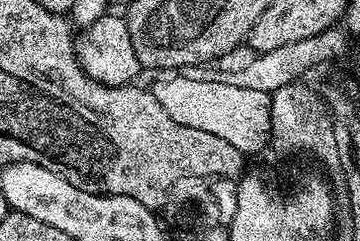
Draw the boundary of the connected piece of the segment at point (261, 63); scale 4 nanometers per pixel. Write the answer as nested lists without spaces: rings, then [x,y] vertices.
[[[327,29],[321,35],[317,35],[313,39],[301,39],[301,43],[289,43],[285,47],[277,47],[277,51],[265,51],[264,53],[255,53],[252,56],[252,61],[244,63],[240,69],[215,69],[219,67],[208,67],[207,65],[186,65],[177,70],[177,73],[185,79],[207,80],[209,83],[227,83],[236,87],[249,87],[250,90],[265,91],[269,94],[277,91],[279,87],[284,87],[285,84],[293,84],[298,82],[303,77],[302,73],[306,69],[311,69],[314,65],[319,65],[326,59],[330,53],[335,53],[342,47],[343,41],[338,37],[338,32],[335,29]]]

